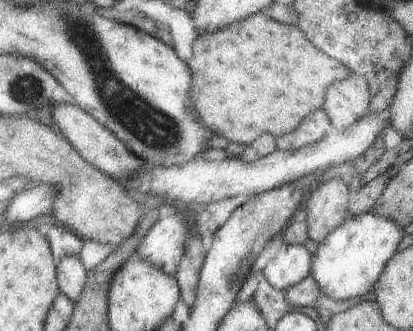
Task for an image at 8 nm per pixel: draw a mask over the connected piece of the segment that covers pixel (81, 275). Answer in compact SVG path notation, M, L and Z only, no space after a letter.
M64 256L57 262L57 283L60 293L67 296L72 302L80 300L87 279L87 270L82 266L79 256Z

